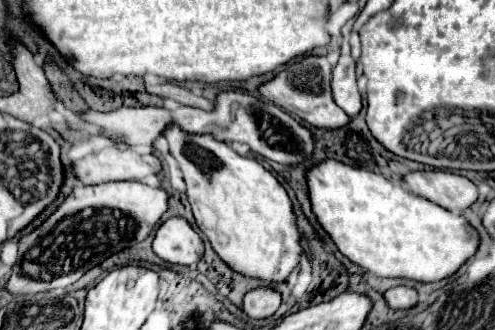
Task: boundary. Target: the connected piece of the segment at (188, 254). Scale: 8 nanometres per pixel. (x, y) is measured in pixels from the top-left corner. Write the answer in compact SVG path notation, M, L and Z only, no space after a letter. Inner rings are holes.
M168 218L158 228L152 248L162 260L182 266L196 266L204 256L202 238L184 218Z

